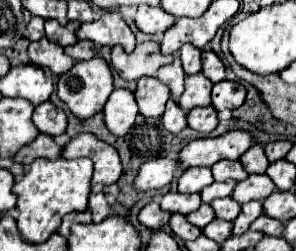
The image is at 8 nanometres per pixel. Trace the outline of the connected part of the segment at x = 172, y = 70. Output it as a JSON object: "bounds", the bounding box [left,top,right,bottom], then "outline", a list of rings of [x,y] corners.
{"bounds":[157,56,185,100],"outline":[[[175,56],[175,60],[171,64],[161,66],[157,72],[157,78],[169,86],[171,98],[177,100],[183,94],[183,82],[185,82],[185,72],[183,72],[179,56]]]}

